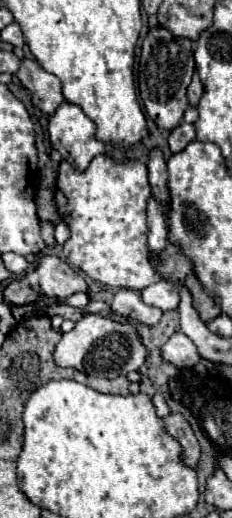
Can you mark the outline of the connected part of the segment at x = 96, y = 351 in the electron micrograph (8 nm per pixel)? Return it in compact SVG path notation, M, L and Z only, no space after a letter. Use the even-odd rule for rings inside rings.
M86 315L76 323L76 327L68 333L62 333L62 339L56 345L54 361L60 367L74 367L86 375L114 379L120 375L128 375L130 371L138 371L144 365L146 347L140 343L136 329L130 325L122 325L110 321L102 315Z

